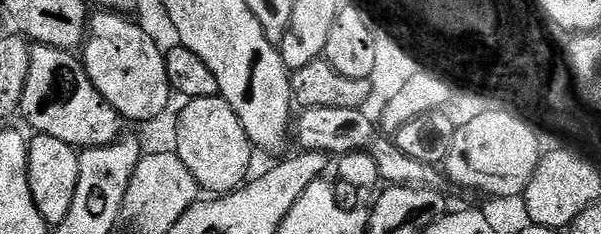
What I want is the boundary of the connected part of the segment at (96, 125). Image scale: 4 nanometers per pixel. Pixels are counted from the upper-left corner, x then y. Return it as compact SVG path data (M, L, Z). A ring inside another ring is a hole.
M36 44L30 51L30 72L26 74L26 90L22 90L22 102L20 103L19 115L28 119L28 124L33 129L33 133L41 136L53 136L59 138L62 142L69 144L71 148L83 150L85 148L101 148L102 146L110 146L121 135L120 124L122 125L122 117L116 113L114 106L110 106L106 102L106 98L102 98L102 94L98 94L98 90L94 86L94 82L90 82L90 78L86 74L83 63L79 59L75 60L72 52L64 52L61 48L54 46L46 46L45 44Z

